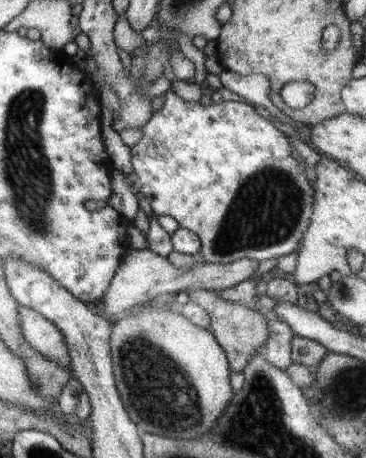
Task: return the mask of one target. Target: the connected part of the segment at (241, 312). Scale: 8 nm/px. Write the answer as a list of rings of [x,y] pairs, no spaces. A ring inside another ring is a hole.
[[[186,289],[190,300],[200,305],[210,316],[210,331],[215,336],[216,342],[224,349],[230,368],[236,372],[243,372],[251,356],[264,350],[265,340],[268,338],[268,327],[264,312],[254,311],[244,305],[230,302],[220,298],[214,289]]]

